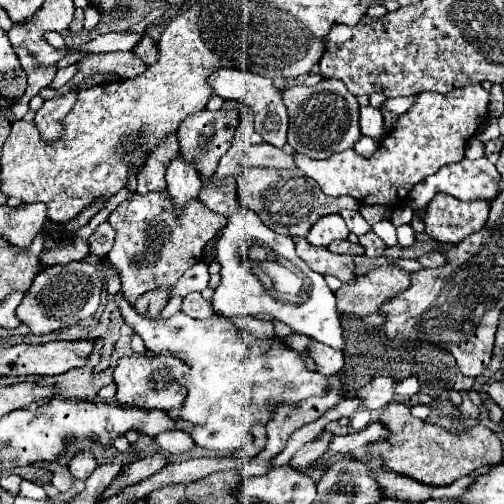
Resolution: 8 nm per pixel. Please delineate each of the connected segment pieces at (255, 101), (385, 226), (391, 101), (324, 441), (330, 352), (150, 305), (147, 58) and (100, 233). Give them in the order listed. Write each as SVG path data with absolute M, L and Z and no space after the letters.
M220 68L214 70L214 74L210 76L210 86L214 88L214 94L218 94L223 100L233 100L240 104L244 104L254 118L254 130L262 136L264 142L282 148L286 144L286 130L288 130L288 114L286 114L286 106L282 102L280 92L274 88L272 80L252 74L252 72L244 72L244 70L232 70L232 68Z
M382 220L372 226L372 232L386 244L386 246L396 246L396 228L392 226L390 220Z
M408 96L408 98L388 98L388 102L382 108L396 112L396 114L404 114L412 106L414 106L414 96Z
M324 430L316 440L304 444L304 446L292 456L290 466L292 466L292 468L298 468L298 470L306 470L306 468L328 448L328 442L330 442L332 438L334 438L334 436Z
M312 342L308 346L308 352L312 356L312 360L318 364L318 372L322 376L332 376L332 374L338 374L344 366L344 354L340 350L334 350L334 348L328 348L320 342Z
M158 288L158 290L146 292L144 296L140 296L134 302L134 310L142 312L148 318L156 318L160 314L160 310L166 306L166 302L170 298L170 290L172 288Z
M144 34L142 36L142 40L134 46L134 54L138 58L142 58L144 64L148 64L148 66L158 60L158 48L156 48L156 42L152 40L150 34Z
M108 221L104 222L102 226L96 228L96 232L88 240L90 252L100 256L100 258L104 258L110 252L112 244L114 244L114 236L116 236L116 232L112 230L112 226L110 226Z

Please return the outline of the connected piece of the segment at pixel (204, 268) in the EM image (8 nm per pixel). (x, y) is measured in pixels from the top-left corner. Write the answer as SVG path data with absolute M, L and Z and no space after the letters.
M198 262L194 264L194 268L188 268L182 278L174 284L172 296L180 296L186 298L190 292L202 292L208 286L210 280L210 272L208 272L208 264Z

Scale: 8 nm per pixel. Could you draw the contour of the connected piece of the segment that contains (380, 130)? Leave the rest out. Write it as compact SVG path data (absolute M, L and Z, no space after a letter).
M366 106L360 110L360 128L362 128L362 136L370 136L378 142L382 142L386 138L382 112L378 108Z

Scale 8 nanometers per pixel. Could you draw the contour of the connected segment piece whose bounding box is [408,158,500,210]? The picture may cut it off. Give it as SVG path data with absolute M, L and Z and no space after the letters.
M478 158L478 160L462 160L462 162L456 162L456 164L448 164L448 166L442 166L436 174L428 176L426 180L418 182L410 196L408 196L408 204L418 210L422 206L426 206L438 192L444 192L444 194L450 194L458 200L474 200L474 198L486 198L486 200L494 200L496 198L496 192L498 192L498 182L500 182L500 176L498 176L498 170L496 166L488 160L488 158Z

